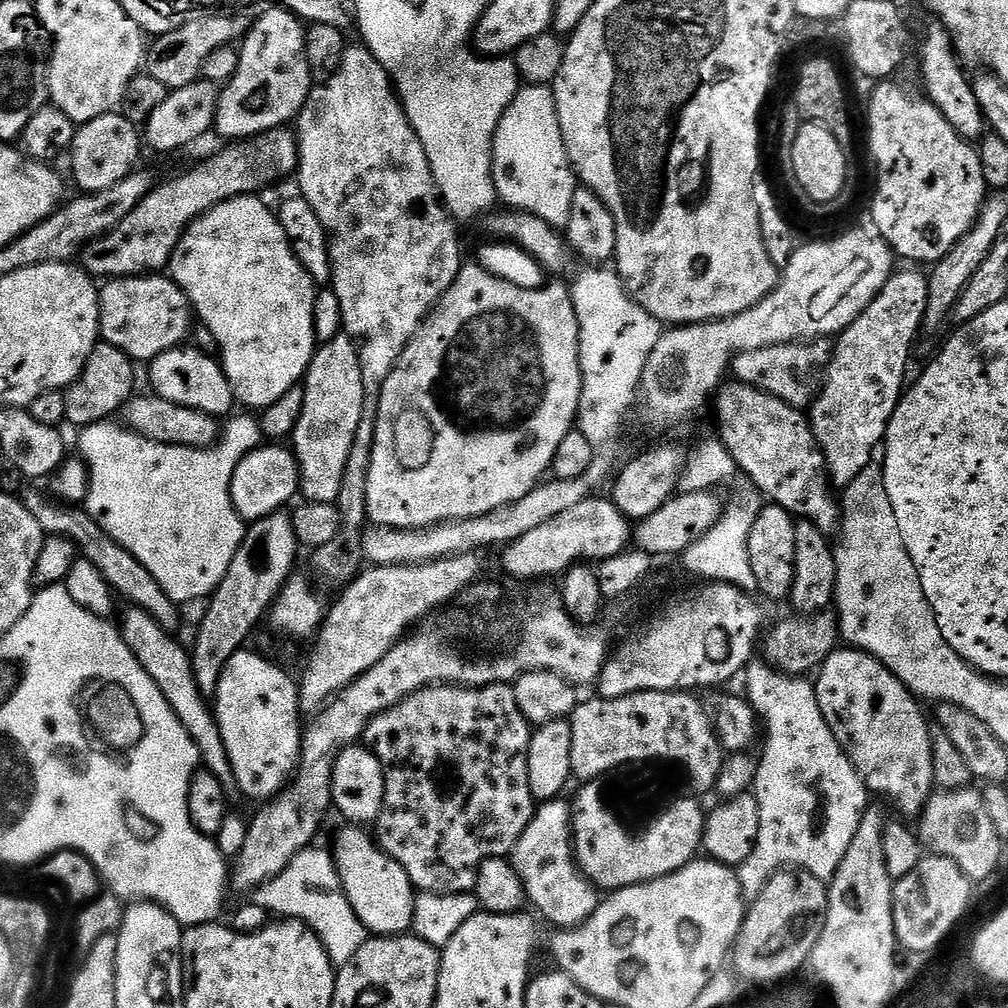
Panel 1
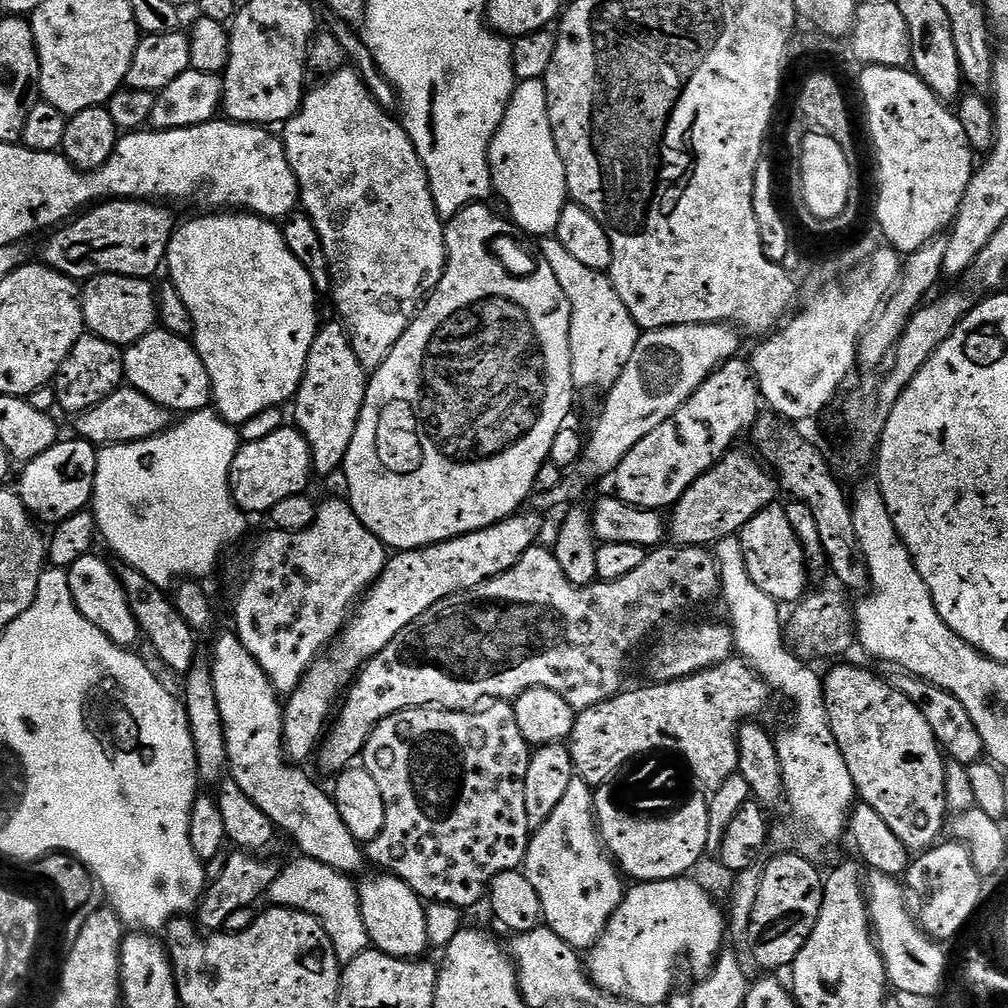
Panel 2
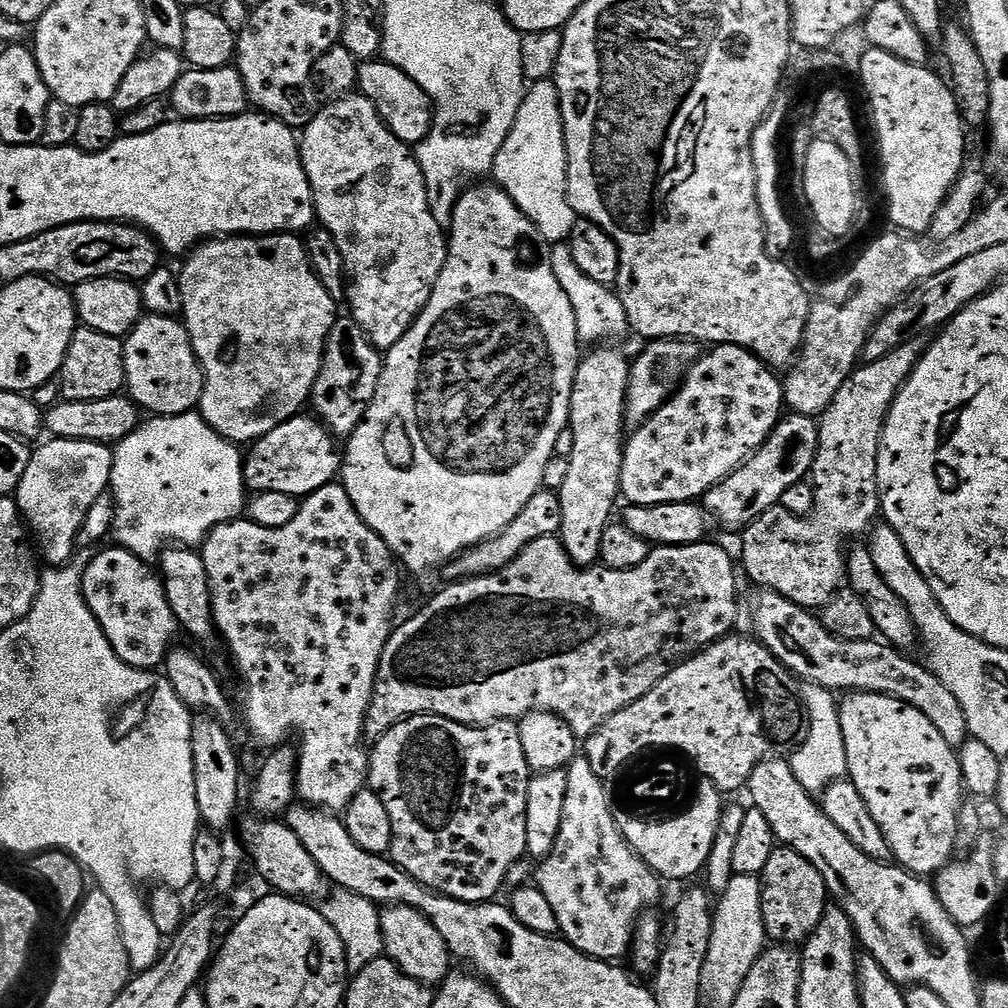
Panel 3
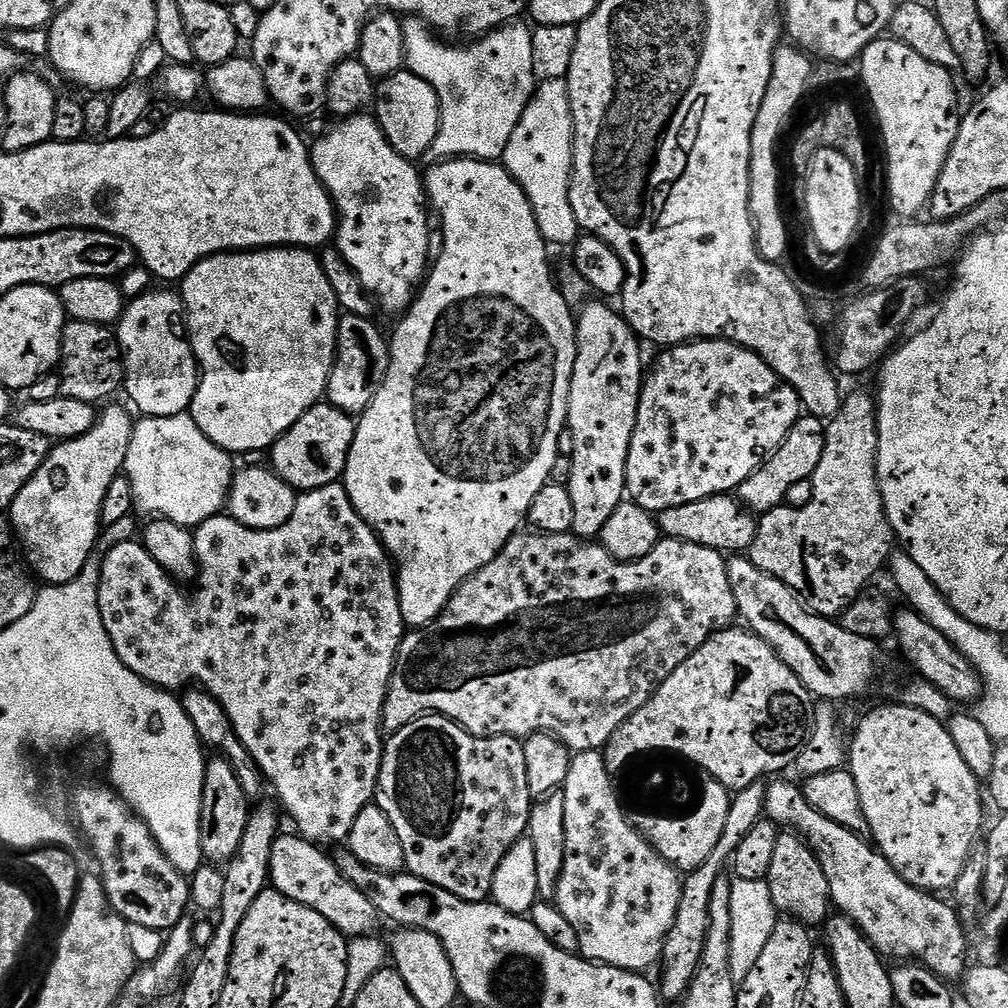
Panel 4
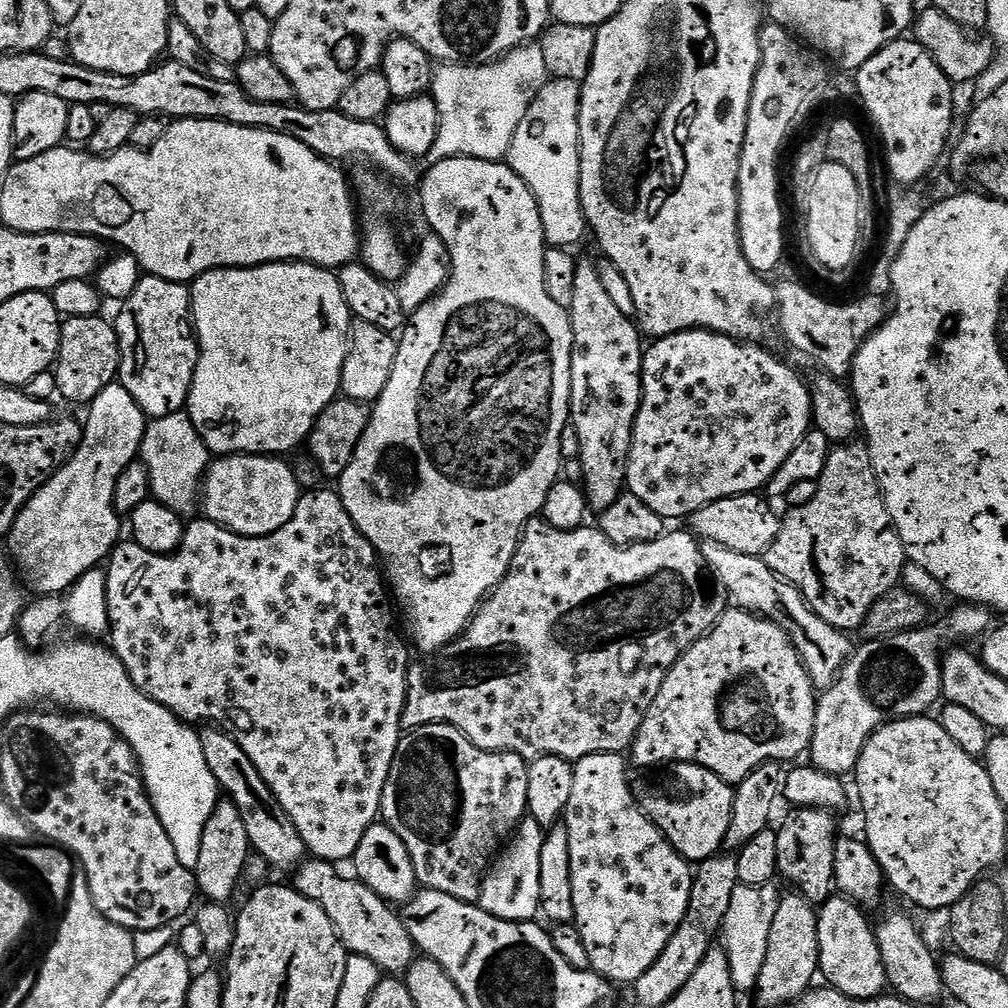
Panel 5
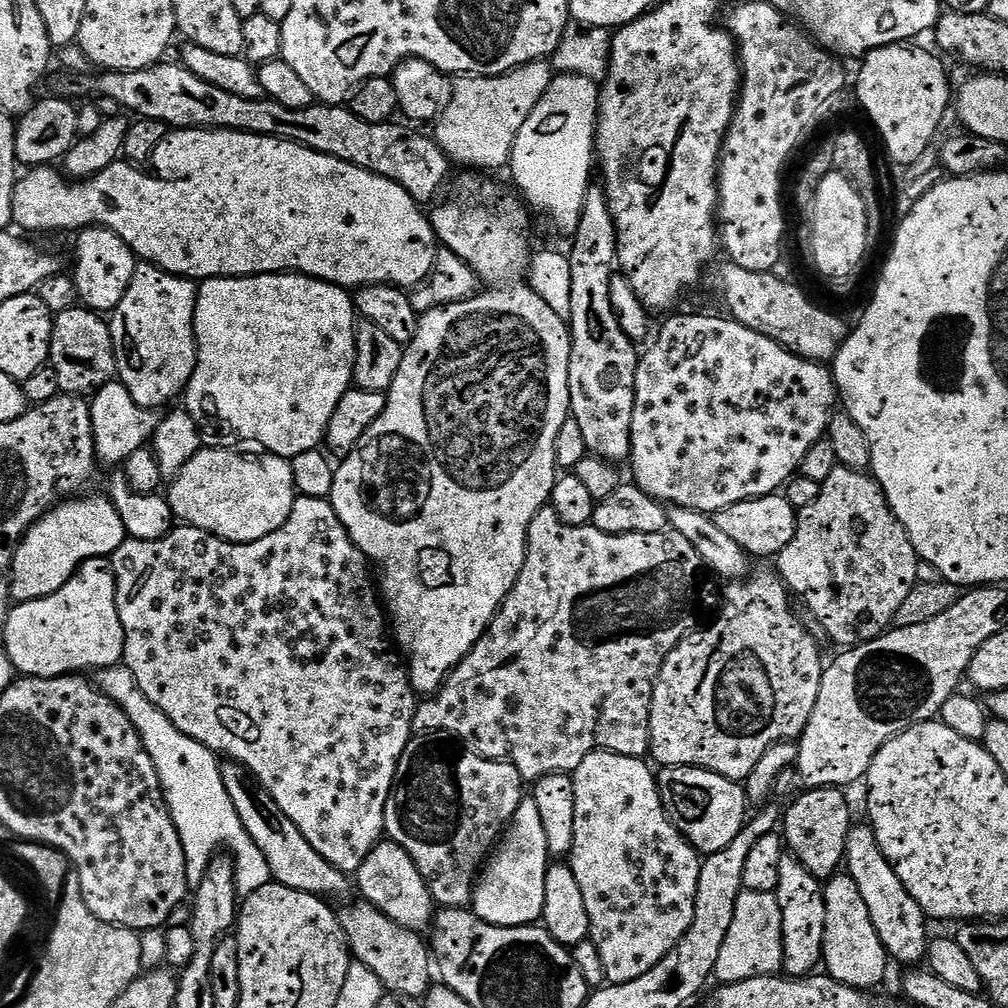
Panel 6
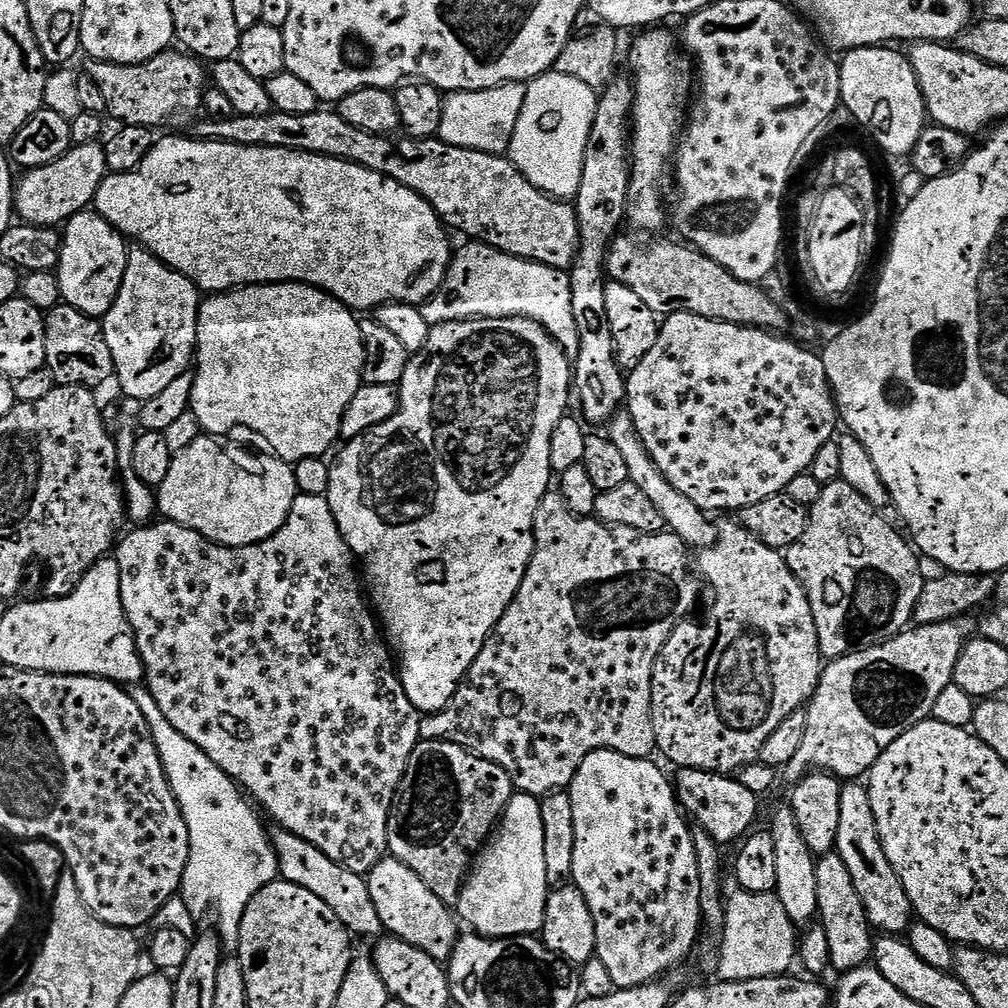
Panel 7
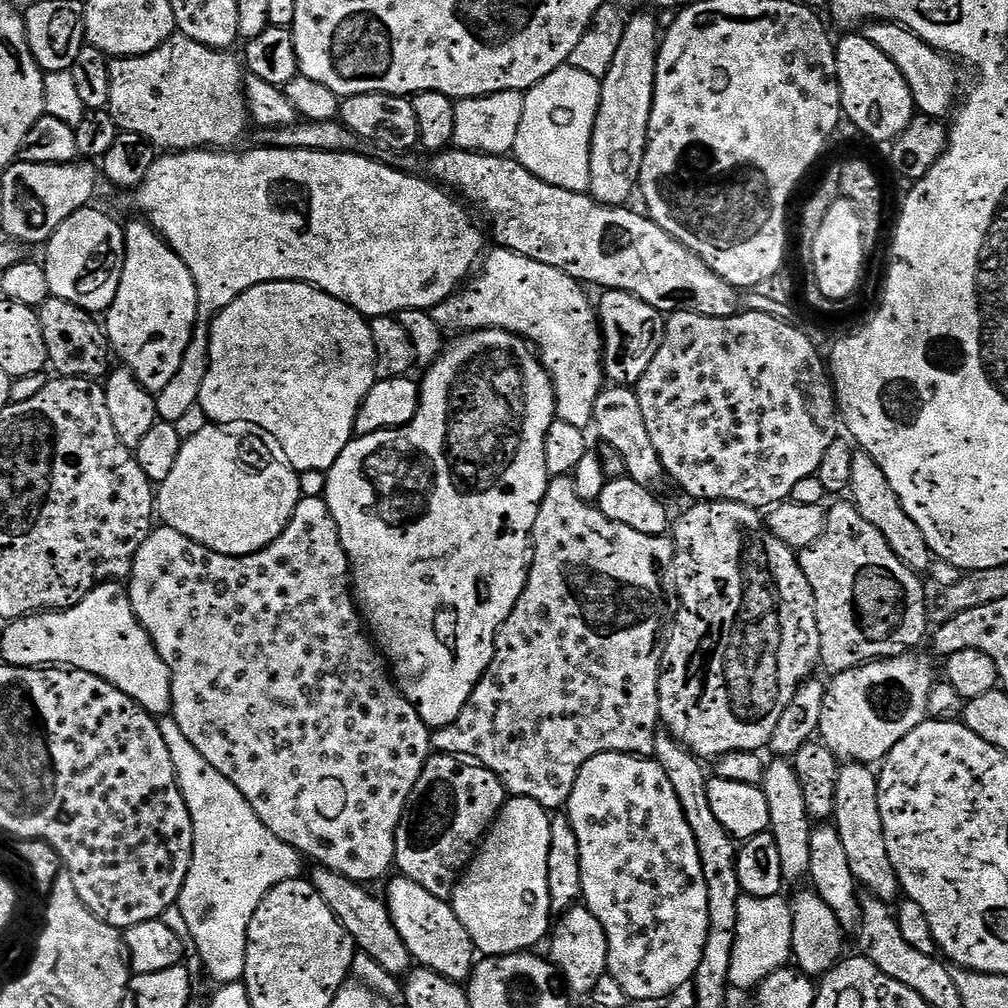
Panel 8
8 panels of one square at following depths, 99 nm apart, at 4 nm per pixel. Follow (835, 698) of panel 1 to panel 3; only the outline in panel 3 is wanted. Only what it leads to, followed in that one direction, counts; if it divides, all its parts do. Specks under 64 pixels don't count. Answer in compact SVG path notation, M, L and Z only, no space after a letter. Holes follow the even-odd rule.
M850 692L839 701L839 706L842 738L846 742L847 779L862 794L870 814L874 814L874 822L878 822L878 830L886 834L892 860L914 876L935 877L956 852L958 814L966 800L959 755L938 734L922 710L914 710L914 706L898 698L873 692Z

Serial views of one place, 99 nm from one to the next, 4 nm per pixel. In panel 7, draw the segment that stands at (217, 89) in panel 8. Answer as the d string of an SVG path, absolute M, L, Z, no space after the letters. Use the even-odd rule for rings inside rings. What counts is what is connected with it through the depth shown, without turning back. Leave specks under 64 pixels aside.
M169 50L158 54L145 64L115 64L88 60L87 75L92 77L105 98L107 115L120 120L121 125L137 124L143 128L159 129L159 124L175 118L179 112L192 112L204 100L206 68L187 51Z

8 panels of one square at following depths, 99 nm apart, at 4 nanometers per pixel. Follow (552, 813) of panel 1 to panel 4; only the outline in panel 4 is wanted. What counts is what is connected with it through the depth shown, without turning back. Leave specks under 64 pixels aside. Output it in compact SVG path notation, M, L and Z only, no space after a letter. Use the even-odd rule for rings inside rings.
M600 752L573 755L562 789L566 802L566 854L554 903L566 922L574 926L579 955L585 960L595 960L597 964L609 964L627 972L643 973L648 970L644 968L661 959L664 939L678 914L682 876L653 850L634 827L612 780L613 773L606 770Z

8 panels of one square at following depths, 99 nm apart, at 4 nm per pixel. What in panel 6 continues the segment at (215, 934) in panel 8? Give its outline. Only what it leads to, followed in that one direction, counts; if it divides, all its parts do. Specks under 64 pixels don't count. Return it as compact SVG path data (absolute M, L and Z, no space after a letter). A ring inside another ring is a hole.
M102 668L95 676L96 687L115 704L120 705L122 711L130 718L130 722L134 722L154 762L154 770L158 770L160 788L164 792L168 812L174 818L174 826L178 830L178 838L186 854L189 885L195 886L202 882L206 866L211 860L216 859L221 849L224 849L235 859L237 881L244 882L244 879L248 879L246 888L249 893L262 890L262 886L266 886L272 880L270 866L266 858L262 858L262 850L254 846L254 838L246 834L242 818L238 818L238 810L234 810L234 802L230 802L226 786L222 786L221 761L217 753L178 731L166 718L166 714L162 714L162 710L158 710L158 706L154 706L154 702L150 702L150 698L146 698L142 690L137 688L134 674L130 674L128 668Z

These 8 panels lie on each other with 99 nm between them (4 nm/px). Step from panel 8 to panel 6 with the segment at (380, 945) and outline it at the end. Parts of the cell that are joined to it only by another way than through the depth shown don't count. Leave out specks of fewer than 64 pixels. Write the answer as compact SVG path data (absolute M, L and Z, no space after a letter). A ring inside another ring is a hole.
M225 759L220 766L222 786L226 786L226 794L230 794L230 802L234 802L234 810L238 810L238 818L242 818L242 826L250 838L254 838L254 846L262 850L262 858L270 866L270 874L275 883L286 886L290 890L308 892L312 896L333 898L344 896L353 891L354 884L349 873L338 870L306 842L302 830L282 814L282 806L274 802L272 795L258 782L255 774L237 760Z

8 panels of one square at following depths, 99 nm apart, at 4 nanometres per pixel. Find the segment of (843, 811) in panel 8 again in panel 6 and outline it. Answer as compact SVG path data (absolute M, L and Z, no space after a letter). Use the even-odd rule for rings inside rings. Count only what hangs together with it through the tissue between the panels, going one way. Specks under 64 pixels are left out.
M857 823L850 830L846 850L844 851L844 864L847 875L858 886L866 906L870 909L870 922L874 922L874 930L878 930L878 938L882 938L882 946L888 951L889 957L904 966L916 966L928 954L929 921L924 915L922 906L910 898L906 886L894 874L890 862L882 854L876 841L874 830L867 823Z

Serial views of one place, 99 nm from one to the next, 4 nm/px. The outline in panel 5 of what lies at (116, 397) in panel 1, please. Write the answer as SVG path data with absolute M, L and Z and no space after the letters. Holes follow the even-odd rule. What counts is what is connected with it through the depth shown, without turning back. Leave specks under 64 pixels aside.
M103 315L69 316L60 326L60 349L56 355L54 371L56 374L56 390L72 404L88 406L98 394L114 383L120 375L120 340L111 319L103 320Z

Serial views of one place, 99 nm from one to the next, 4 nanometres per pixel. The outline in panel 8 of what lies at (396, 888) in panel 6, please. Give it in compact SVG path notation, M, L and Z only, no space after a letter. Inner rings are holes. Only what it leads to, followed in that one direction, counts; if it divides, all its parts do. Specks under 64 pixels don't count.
M393 875L388 882L388 913L398 934L402 934L402 942L406 942L406 950L413 961L421 968L442 974L447 980L467 981L474 967L472 939L466 934L466 926L458 922L458 914L454 914L451 903L434 898L430 890L422 890L418 882L405 876Z

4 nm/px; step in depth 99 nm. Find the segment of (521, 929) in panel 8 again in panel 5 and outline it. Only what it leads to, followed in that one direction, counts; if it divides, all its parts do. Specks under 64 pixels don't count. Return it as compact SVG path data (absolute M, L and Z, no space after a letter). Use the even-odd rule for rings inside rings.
M525 815L506 847L489 867L480 887L480 907L503 920L532 922L540 912L540 879L542 878L542 842L546 830Z

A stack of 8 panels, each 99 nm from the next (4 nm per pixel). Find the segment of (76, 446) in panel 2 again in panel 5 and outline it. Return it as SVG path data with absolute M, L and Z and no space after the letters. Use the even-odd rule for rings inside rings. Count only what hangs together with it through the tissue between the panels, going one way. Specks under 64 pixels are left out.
M118 382L106 386L98 397L91 401L86 412L88 420L85 419L83 425L83 440L75 454L32 495L19 512L6 538L9 555L23 583L40 596L61 595L68 591L88 570L103 563L121 539L121 517L113 506L114 482L118 480L122 470L132 460L137 459L145 438L148 417L134 402L130 392Z

